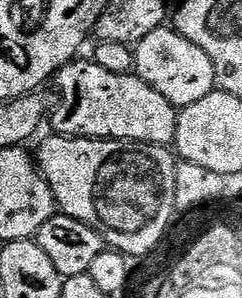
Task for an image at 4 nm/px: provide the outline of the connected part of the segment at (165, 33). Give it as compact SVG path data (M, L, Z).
M163 27L144 35L144 39L133 46L133 50L133 72L141 81L148 83L148 87L156 87L156 91L160 91L160 95L164 95L164 99L168 99L175 109L181 111L192 103L200 103L204 95L215 92L212 59L208 59L208 55L204 55L196 43L184 39L173 28Z

